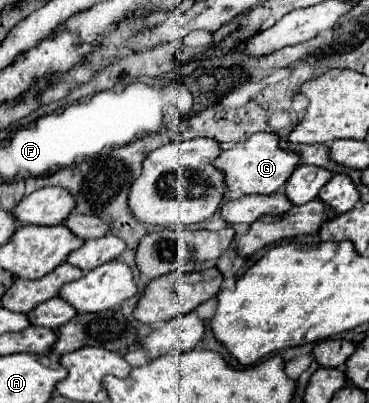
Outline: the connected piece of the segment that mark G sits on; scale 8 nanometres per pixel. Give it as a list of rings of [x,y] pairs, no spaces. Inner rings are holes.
[[[258,132],[250,138],[246,138],[244,142],[234,144],[230,150],[224,150],[214,166],[220,168],[220,172],[224,174],[224,184],[228,188],[228,192],[242,192],[242,194],[274,194],[278,192],[288,176],[294,172],[294,168],[298,166],[298,154],[292,152],[284,152],[278,148],[278,134],[274,132]]]

